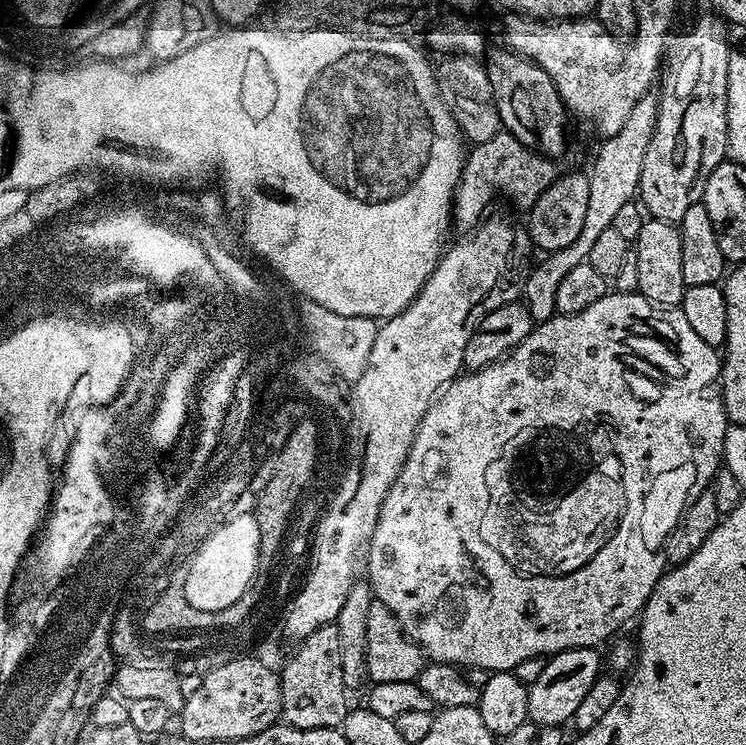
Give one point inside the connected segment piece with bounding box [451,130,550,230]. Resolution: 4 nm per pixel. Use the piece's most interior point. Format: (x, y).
(501, 164)

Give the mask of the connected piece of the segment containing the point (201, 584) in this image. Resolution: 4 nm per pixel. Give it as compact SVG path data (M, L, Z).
M253 517L251 520L241 518L237 524L226 524L224 532L216 532L214 541L209 541L199 558L195 559L195 565L189 567L186 583L186 601L190 606L199 611L222 611L232 603L238 602L248 589L253 587L252 579L256 576L256 567L262 564L259 554L258 522Z

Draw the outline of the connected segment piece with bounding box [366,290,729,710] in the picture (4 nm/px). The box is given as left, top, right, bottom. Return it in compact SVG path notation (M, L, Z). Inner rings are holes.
M615 290L609 291L602 298L598 298L598 302L594 302L594 306L586 306L586 310L582 310L573 316L552 314L552 317L550 317L549 320L541 319L539 323L533 327L531 334L526 337L526 339L522 341L521 344L513 350L513 352L508 353L503 360L494 362L490 366L486 366L477 372L457 376L456 379L453 380L452 383L449 384L448 387L445 388L443 392L439 393L436 399L432 401L431 406L428 408L428 413L425 414L422 418L422 422L418 426L416 438L412 443L410 454L408 455L398 478L394 482L394 486L390 491L388 491L387 498L382 504L380 518L376 523L376 530L372 535L372 543L369 544L368 551L366 553L366 580L367 583L372 586L373 597L375 597L379 603L384 604L392 611L394 618L400 623L400 629L403 630L404 635L407 636L409 640L413 640L413 642L420 647L420 651L424 653L425 657L427 657L429 661L437 660L437 662L440 663L425 663L424 668L418 677L418 682L422 686L422 690L426 690L426 694L430 694L432 703L437 709L443 710L446 708L453 708L454 706L474 706L479 703L479 687L477 685L472 685L471 682L468 681L467 678L464 677L463 674L460 673L452 664L469 664L472 668L485 668L485 673L488 674L494 672L510 672L519 669L519 664L524 664L527 660L534 659L535 656L540 656L539 658L547 658L556 655L557 652L565 652L571 648L596 648L597 646L600 646L600 643L602 643L604 639L607 641L609 638L615 637L617 633L619 633L616 631L618 631L624 623L629 623L629 621L633 619L630 606L632 606L632 604L634 604L634 600L636 600L636 584L632 584L632 582L636 582L636 580L634 580L632 576L638 576L638 564L632 564L632 566L634 566L634 572L618 572L618 574L610 574L610 572L604 572L604 570L600 570L600 572L594 572L594 570L592 570L592 572L588 572L588 576L582 576L582 578L576 578L576 576L580 576L582 572L586 572L586 570L592 566L592 562L596 560L596 556L598 556L598 558L602 558L602 556L600 556L600 554L602 554L602 550L606 550L606 546L610 546L610 542L618 536L618 532L620 532L620 528L622 528L622 522L626 520L626 516L628 516L628 514L632 514L632 508L636 508L636 506L640 506L640 510L638 510L638 512L640 512L640 514L638 514L638 520L640 520L640 522L638 522L638 524L640 524L638 528L640 528L640 530L634 530L634 532L636 532L638 536L640 536L640 534L644 536L642 540L644 540L644 548L646 548L646 552L652 552L652 556L656 556L656 558L658 558L658 553L664 551L665 540L667 540L668 535L672 533L673 528L675 528L681 516L684 515L686 505L693 499L694 491L692 492L692 487L696 487L696 490L707 489L715 477L717 468L721 467L722 457L724 455L724 439L726 438L726 430L729 426L728 416L724 413L724 397L721 389L718 387L722 380L721 353L715 348L706 346L706 342L702 342L702 338L698 338L698 334L694 334L694 329L690 327L690 322L686 322L686 314L680 311L679 307L662 308L652 304L645 296L641 296L639 291L631 291L632 292L615 292ZM642 460L648 460L648 466L654 466L654 468L650 468L650 470L660 470L658 466L662 466L662 464L650 464L650 460L670 460L670 462L674 462L674 466L676 466L676 464L680 464L678 460L682 460L682 462L684 462L684 460L690 460L690 462L688 462L688 466L686 466L684 470L662 474L662 476L656 480L656 484L652 486L652 490L650 490L650 486L646 486L646 484L644 484L644 488L642 488L642 490L638 490L636 486L634 486L634 488L632 488L632 486L628 488L628 486L626 486L626 480L624 480L624 472L626 472L626 470L624 470L624 462L628 462L628 464L630 464L630 462L634 462L634 472L636 472L636 470L640 472L640 470L642 470ZM484 476L488 478L490 490L492 490L492 500L490 500L490 504L488 504L488 512L486 512L486 516L484 516L484 528L480 528L478 516L480 516L480 512L484 512L484 508L482 508L480 504L484 504L484 502L486 502ZM448 516L450 516L454 522L458 522L458 524L446 524L446 528L444 528L444 524L442 524L442 528L440 528L440 530L436 530L436 534L434 534L434 528L428 528L428 526L434 526L434 522L438 522L438 520L440 520L440 522L448 522L448 520L446 520ZM466 520L472 520L472 564L504 564L504 566L508 566L508 568L510 568L510 574L508 574L508 576L498 576L498 578L496 578L496 582L494 582L494 578L492 578L492 582L490 582L490 580L488 580L488 582L486 582L486 580L480 580L480 582L484 582L484 584L486 584L486 588L484 588L484 592L482 592L482 594L486 594L486 596L480 596L480 598L486 598L486 608L484 608L484 612L482 612L482 624L480 624L480 626L476 626L476 628L472 628L472 564L468 562L468 558L464 556L464 550L462 550L462 546L460 546L460 542L462 542L462 540L460 540L460 538L462 538L460 534L466 534L466 530L462 528L462 526L466 526ZM482 536L486 536L486 540L488 540L492 546L496 546L504 556L498 556L496 552L492 552L492 550L488 548L488 542L486 542Z

